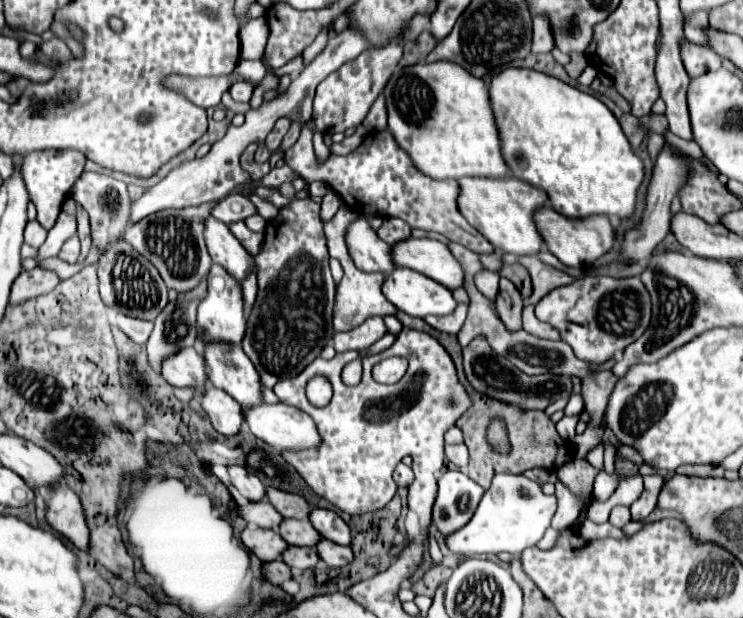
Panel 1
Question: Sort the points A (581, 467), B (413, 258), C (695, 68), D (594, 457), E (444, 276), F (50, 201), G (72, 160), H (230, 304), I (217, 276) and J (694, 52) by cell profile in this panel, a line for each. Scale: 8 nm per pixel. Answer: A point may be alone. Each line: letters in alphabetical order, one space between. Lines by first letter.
A
B E
C J
D
F G
H I

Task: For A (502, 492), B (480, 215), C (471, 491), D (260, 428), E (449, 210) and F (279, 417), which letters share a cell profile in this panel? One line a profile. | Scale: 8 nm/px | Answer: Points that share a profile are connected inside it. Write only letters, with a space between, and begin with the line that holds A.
A
B
C
D F
E

